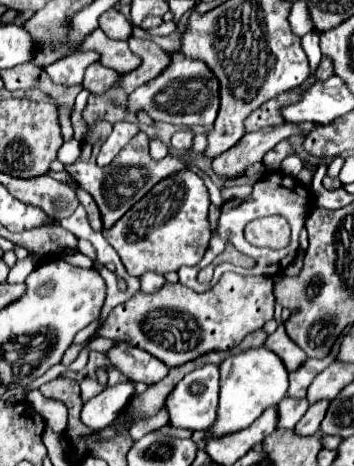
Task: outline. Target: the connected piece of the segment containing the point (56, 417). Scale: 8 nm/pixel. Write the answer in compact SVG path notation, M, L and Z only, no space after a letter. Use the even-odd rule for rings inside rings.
M34 389L34 391L30 391L28 395L26 395L26 401L44 417L44 421L46 421L46 425L54 431L54 433L58 433L58 435L62 435L64 433L64 427L66 427L66 407L64 407L64 403L56 403L56 401L50 401L50 399L44 399L44 395L40 395L40 391L38 389Z

